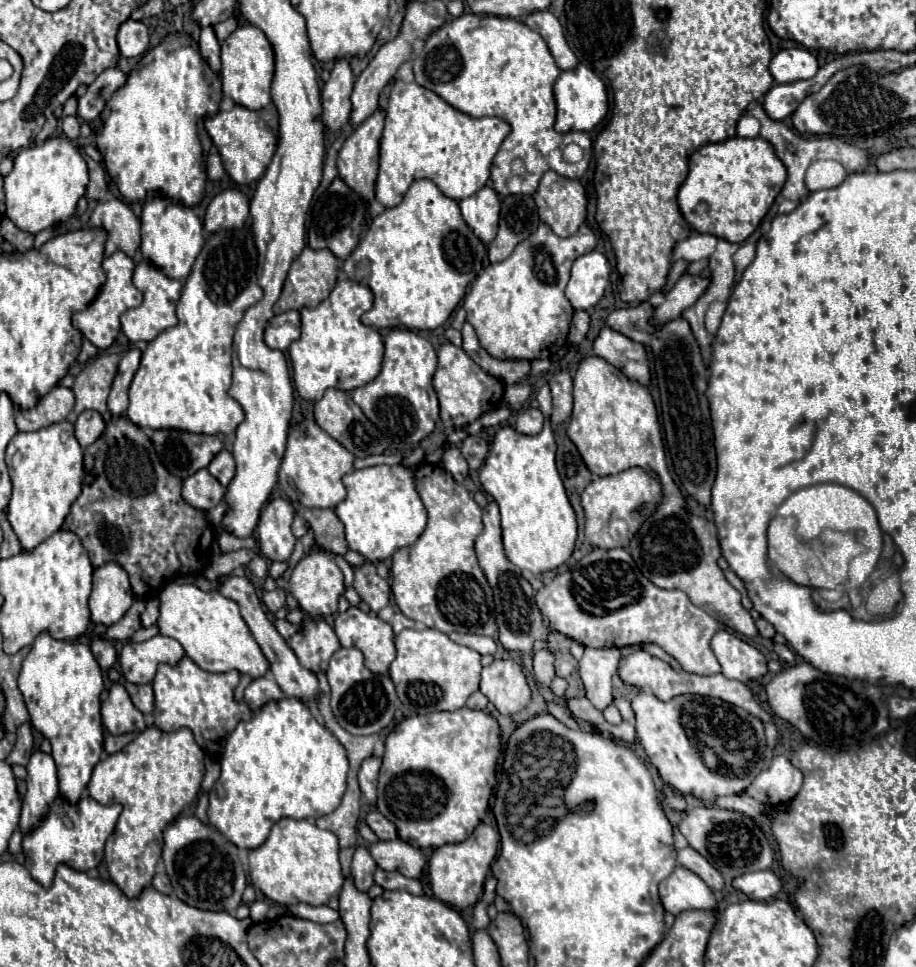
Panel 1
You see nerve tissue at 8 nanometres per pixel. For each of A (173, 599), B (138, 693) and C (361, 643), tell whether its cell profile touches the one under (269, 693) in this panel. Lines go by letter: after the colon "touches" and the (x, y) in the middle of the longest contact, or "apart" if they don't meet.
A: touches (261, 676)
B: apart
C: apart

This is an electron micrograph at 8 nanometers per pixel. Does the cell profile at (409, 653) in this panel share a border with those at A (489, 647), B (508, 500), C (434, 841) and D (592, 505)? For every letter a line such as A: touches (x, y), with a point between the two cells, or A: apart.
A: touches (464, 645)
B: apart
C: touches (437, 710)
D: apart

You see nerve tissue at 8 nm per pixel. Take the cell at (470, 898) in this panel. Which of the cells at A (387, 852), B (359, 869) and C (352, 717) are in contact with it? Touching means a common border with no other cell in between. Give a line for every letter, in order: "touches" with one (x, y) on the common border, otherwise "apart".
A: touches (426, 864)
B: apart
C: apart

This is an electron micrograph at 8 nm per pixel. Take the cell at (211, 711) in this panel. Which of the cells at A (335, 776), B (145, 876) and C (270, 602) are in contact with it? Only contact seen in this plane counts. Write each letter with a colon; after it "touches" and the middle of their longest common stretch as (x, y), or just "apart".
A: touches (231, 733)
B: touches (178, 729)
C: apart

